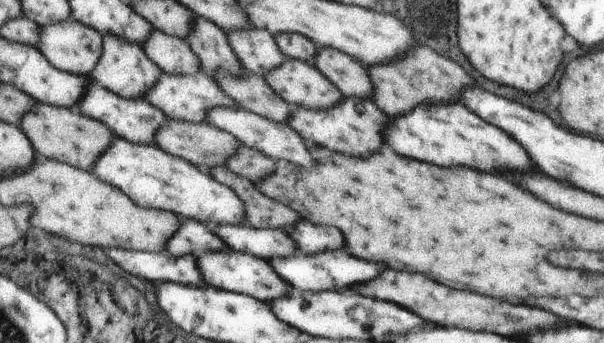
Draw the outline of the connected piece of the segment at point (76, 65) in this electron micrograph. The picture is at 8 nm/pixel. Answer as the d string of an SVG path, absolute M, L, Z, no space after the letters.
M73 16L70 20L43 26L39 49L60 67L60 70L89 76L103 56L103 35L93 27L84 26L84 23Z

